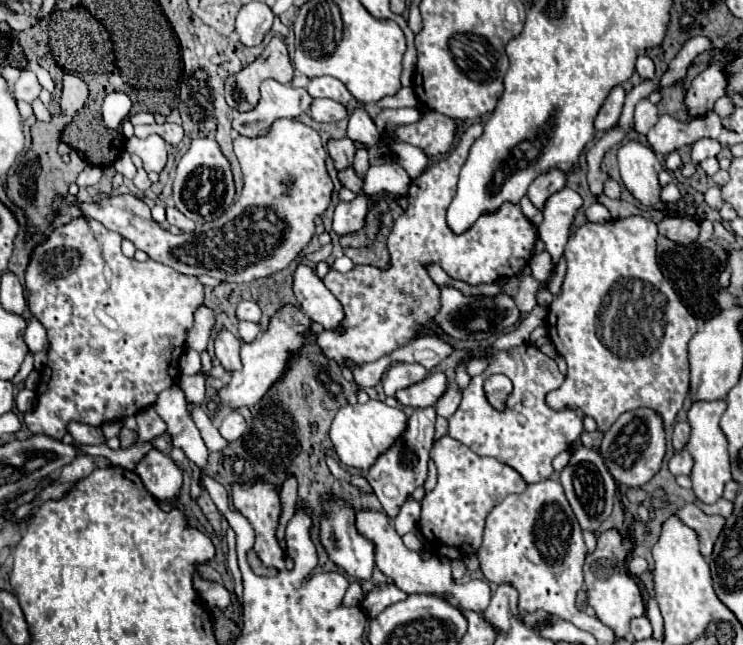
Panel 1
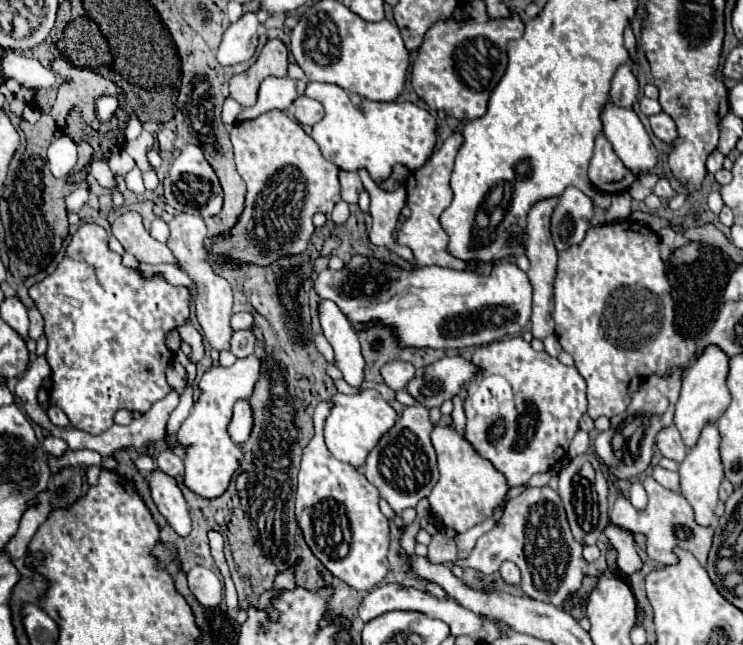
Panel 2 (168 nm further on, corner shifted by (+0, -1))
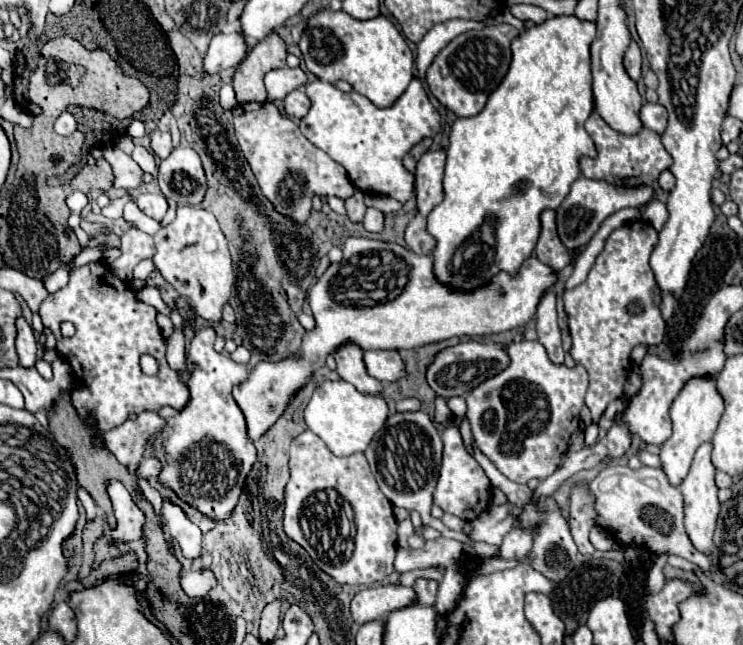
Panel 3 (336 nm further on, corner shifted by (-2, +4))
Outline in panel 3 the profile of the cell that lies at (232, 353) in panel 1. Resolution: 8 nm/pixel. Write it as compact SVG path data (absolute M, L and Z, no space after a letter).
M191 205L177 207L175 221L155 233L155 245L157 253L153 255L153 263L167 283L179 291L197 317L207 319L211 325L219 323L223 305L231 297L235 273L225 235L213 213Z

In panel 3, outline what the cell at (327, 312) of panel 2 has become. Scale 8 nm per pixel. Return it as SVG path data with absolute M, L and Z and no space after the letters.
M343 343L337 347L333 357L337 361L337 373L341 375L341 379L353 383L363 393L379 395L383 391L383 385L367 373L361 347L357 347L355 343Z

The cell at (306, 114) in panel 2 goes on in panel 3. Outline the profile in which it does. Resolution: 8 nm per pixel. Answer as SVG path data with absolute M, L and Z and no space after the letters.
M301 89L291 91L283 103L285 103L285 113L295 119L303 119L311 109L311 99Z

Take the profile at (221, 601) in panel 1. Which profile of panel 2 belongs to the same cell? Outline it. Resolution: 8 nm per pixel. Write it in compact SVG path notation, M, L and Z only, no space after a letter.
M195 566L187 574L189 588L203 606L217 606L223 598L223 582L205 566Z

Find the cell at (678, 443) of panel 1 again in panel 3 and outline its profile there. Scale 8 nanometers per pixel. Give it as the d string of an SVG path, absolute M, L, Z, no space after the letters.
M691 377L681 393L675 397L671 405L671 421L673 421L673 435L661 445L661 461L663 461L663 471L669 477L671 485L679 485L691 465L691 459L697 451L697 447L705 441L713 439L713 433L717 429L717 423L725 411L725 401L717 389L715 377Z

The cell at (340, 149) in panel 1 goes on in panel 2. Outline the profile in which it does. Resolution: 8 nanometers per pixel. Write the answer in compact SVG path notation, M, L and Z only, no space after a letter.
M341 170L341 172L339 172L339 182L341 182L341 198L343 198L347 204L355 204L357 198L359 198L359 192L363 190L363 184L361 184L359 174Z

